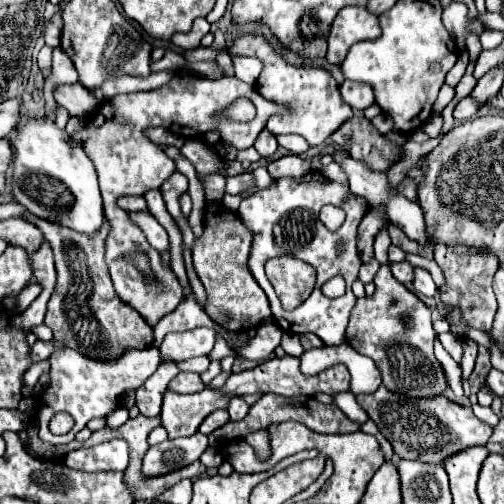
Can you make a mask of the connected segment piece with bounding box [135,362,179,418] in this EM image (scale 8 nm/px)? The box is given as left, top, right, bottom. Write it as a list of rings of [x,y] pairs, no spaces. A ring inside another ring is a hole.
[[[161,364],[157,368],[157,372],[143,384],[143,388],[137,390],[137,408],[143,416],[157,416],[161,412],[161,398],[163,398],[163,392],[169,384],[169,380],[173,376],[179,374],[179,368],[175,364]]]

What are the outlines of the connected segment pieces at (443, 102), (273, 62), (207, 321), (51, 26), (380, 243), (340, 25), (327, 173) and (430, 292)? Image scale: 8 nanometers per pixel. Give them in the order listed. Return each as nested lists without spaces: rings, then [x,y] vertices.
[[[443,86],[443,88],[439,90],[439,96],[437,96],[435,104],[433,104],[433,112],[435,112],[435,114],[441,114],[441,112],[443,112],[443,108],[451,102],[453,94],[455,94],[455,90],[453,90],[451,86]]]
[[[239,36],[233,46],[229,48],[229,54],[237,56],[255,56],[263,62],[263,72],[257,80],[257,92],[275,104],[281,104],[287,108],[285,114],[273,116],[273,126],[267,126],[275,136],[279,134],[299,134],[303,136],[311,146],[323,144],[333,132],[339,130],[343,122],[347,122],[353,112],[351,106],[343,102],[339,96],[339,86],[335,78],[321,68],[295,68],[285,64],[285,60],[271,48],[271,44],[263,36]]]
[[[195,296],[185,298],[175,312],[163,316],[157,326],[155,326],[155,342],[153,346],[159,348],[163,336],[167,332],[181,332],[181,330],[193,330],[199,326],[207,326],[207,328],[215,328],[217,324],[205,314],[205,310],[201,310],[201,306],[197,304]]]
[[[61,12],[53,14],[53,18],[45,24],[45,30],[43,30],[43,38],[45,38],[45,44],[49,46],[59,46],[59,40],[61,40],[61,28],[63,28],[63,16]]]
[[[387,228],[385,230],[379,230],[377,232],[377,238],[375,238],[375,258],[379,260],[379,264],[389,264],[387,260],[387,248],[391,246],[391,238],[389,238],[389,232]]]
[[[345,6],[339,10],[331,24],[329,50],[325,58],[329,64],[339,64],[351,44],[379,36],[381,36],[379,20],[371,12],[357,6]]]
[[[334,161],[327,166],[323,166],[321,173],[330,180],[344,183],[346,185],[349,184],[347,176],[342,170],[341,166]]]
[[[415,268],[415,278],[413,278],[413,288],[425,296],[435,296],[437,286],[431,278],[431,274],[425,268]]]

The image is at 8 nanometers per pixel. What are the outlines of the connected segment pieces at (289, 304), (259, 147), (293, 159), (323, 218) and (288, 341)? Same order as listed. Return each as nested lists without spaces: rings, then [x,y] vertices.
[[[281,256],[269,260],[265,266],[269,282],[273,284],[285,310],[294,310],[303,303],[305,294],[311,294],[315,286],[315,268],[311,268],[307,262]]]
[[[263,128],[261,130],[261,134],[257,136],[257,142],[255,142],[255,150],[261,154],[261,156],[271,156],[275,150],[277,150],[277,140],[275,140],[275,136],[267,130],[267,128]]]
[[[283,156],[279,160],[273,160],[269,162],[267,166],[271,178],[283,178],[283,176],[291,176],[291,178],[299,178],[299,176],[305,176],[311,166],[309,166],[309,160],[301,158],[301,156]]]
[[[323,206],[319,212],[319,220],[331,231],[337,231],[341,228],[345,220],[345,212],[335,206]]]
[[[285,336],[283,340],[281,340],[281,346],[283,346],[283,350],[287,352],[287,354],[291,354],[291,356],[301,356],[301,344],[299,344],[299,336]]]

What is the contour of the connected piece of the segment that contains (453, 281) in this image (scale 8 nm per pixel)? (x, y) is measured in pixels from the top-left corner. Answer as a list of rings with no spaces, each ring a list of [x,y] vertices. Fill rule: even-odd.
[[[435,244],[435,262],[443,270],[445,284],[439,288],[441,302],[445,304],[445,318],[449,320],[451,312],[455,308],[461,310],[461,316],[465,320],[467,328],[477,328],[483,332],[491,330],[497,300],[491,288],[493,274],[499,268],[499,262],[489,252],[473,252],[471,248],[455,248],[445,244]]]

